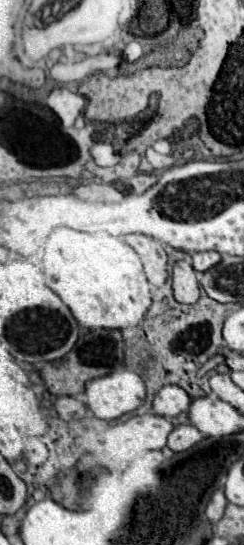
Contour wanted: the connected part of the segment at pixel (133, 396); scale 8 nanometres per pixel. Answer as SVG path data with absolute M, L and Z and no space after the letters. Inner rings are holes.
M116 370L102 378L86 382L84 404L102 420L116 420L134 412L146 398L142 378L132 370Z

